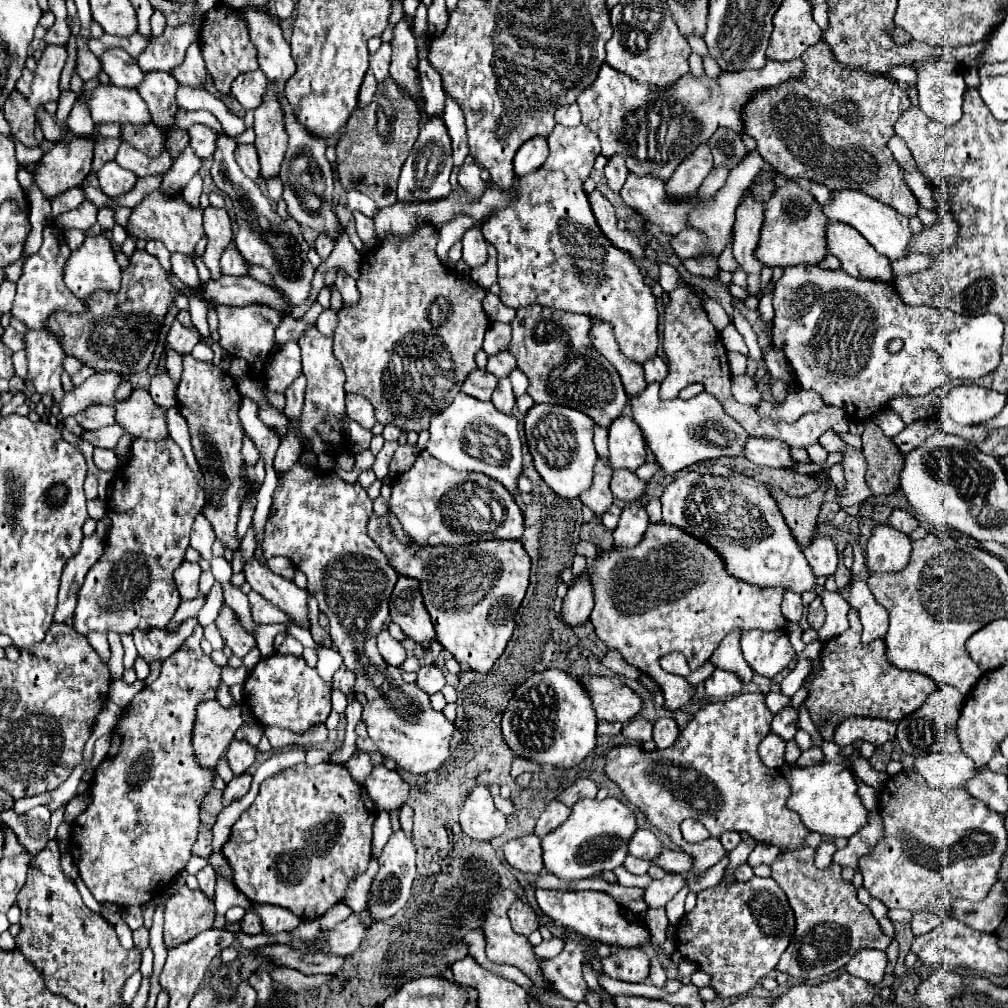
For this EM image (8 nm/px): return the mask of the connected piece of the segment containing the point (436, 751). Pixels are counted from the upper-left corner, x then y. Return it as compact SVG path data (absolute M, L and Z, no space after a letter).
M296 464L290 472L278 476L278 488L274 492L272 508L274 516L268 518L262 544L264 556L268 560L272 556L288 556L294 566L306 574L308 592L316 596L316 600L320 602L320 612L324 612L330 620L328 632L344 658L344 666L356 674L354 694L362 702L362 720L378 752L384 758L394 760L398 768L408 770L412 774L426 774L442 768L444 760L450 758L450 740L458 728L448 722L442 712L430 708L430 696L424 690L416 688L416 684L406 684L402 680L400 668L386 664L386 660L376 648L376 636L390 620L388 600L392 596L392 588L398 580L398 574L392 568L388 556L384 556L384 552L380 552L380 548L376 548L376 542L368 536L366 526L372 516L372 498L358 482L350 484L334 472L320 472Z

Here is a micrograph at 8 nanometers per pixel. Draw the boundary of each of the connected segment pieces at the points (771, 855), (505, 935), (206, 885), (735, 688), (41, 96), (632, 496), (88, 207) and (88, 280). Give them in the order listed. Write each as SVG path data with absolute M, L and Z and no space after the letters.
M758 844L750 856L748 856L748 864L754 868L754 866L760 866L760 864L772 864L772 860L778 856L778 848L770 846L770 844Z
M498 890L496 896L492 898L492 902L490 902L490 906L488 906L486 922L484 922L484 926L482 926L482 930L484 930L484 934L486 934L486 954L488 954L488 958L490 958L492 962L496 962L496 964L510 964L510 966L520 968L520 970L534 982L534 986L538 986L542 992L550 992L550 994L556 994L556 996L558 996L558 992L552 992L548 980L544 980L544 974L540 972L542 958L536 956L534 944L530 944L526 936L516 934L516 932L512 930L510 918L508 918L508 910L510 910L510 906L512 906L514 900L516 900L516 894L510 892L510 890Z
M208 864L206 868L202 868L198 874L198 884L200 884L200 890L208 896L208 898L214 898L214 890L216 890L216 870Z
M716 668L714 674L706 680L706 694L714 700L726 700L728 696L740 694L744 688L744 682L740 680L738 674L730 670L720 670Z
M46 44L40 60L36 62L32 94L28 96L28 104L32 108L42 108L50 100L58 100L58 82L62 66L66 64L68 52L64 46Z
M614 470L610 490L612 490L614 498L624 500L624 502L634 502L646 492L646 482L640 480L630 470Z
M84 200L78 208L58 216L56 226L60 226L62 230L70 230L70 228L90 230L94 226L94 222L96 222L96 216L98 216L98 208L90 200Z
M104 234L86 236L84 244L76 252L70 254L70 260L64 268L64 282L78 298L88 298L90 294L94 294L98 290L114 292L114 294L116 294L116 290L120 290L122 268L116 262L116 252Z

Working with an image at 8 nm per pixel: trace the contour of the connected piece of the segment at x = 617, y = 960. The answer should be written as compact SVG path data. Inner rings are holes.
M620 948L602 960L604 972L622 982L644 982L650 974L650 958L644 950Z

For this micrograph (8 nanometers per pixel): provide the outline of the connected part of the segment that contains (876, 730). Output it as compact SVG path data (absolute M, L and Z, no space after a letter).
M854 716L854 718L842 720L836 726L834 742L838 746L842 746L842 748L850 746L850 744L854 744L858 740L872 742L874 746L882 746L884 742L894 740L894 734L896 734L896 724L890 722L890 720Z

